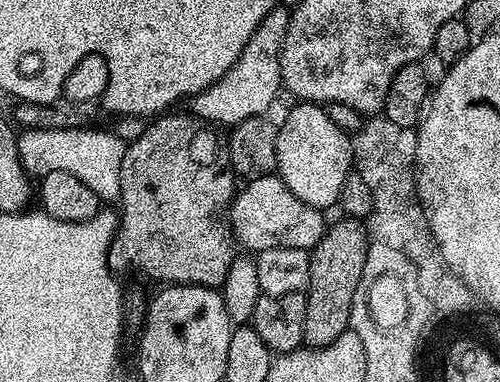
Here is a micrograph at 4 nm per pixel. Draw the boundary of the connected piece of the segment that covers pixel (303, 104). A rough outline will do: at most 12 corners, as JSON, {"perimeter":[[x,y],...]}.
{"perimeter":[[299,101],[277,127],[276,173],[314,210],[339,205],[349,133]]}

